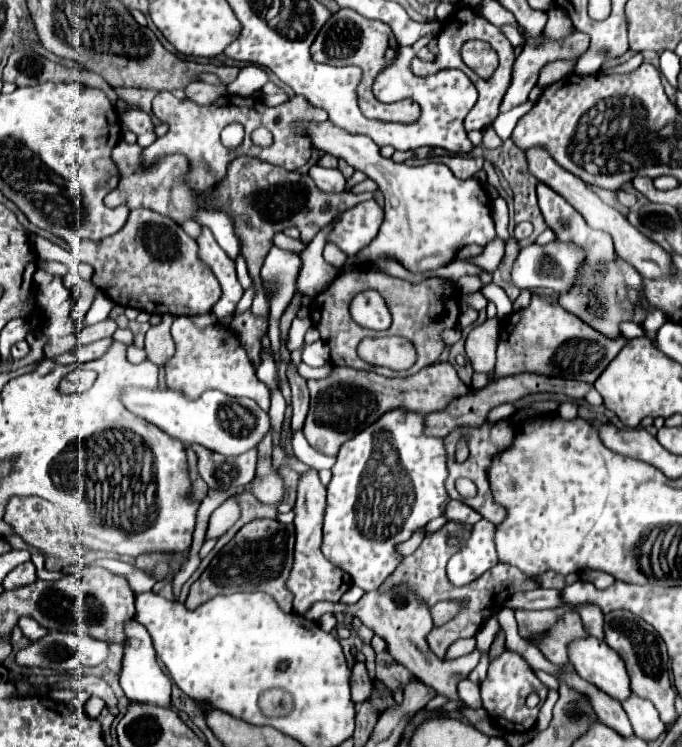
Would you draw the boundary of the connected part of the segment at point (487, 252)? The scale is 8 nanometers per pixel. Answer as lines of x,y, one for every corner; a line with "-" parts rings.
496,238
494,242
490,242
482,254
478,254
476,258
468,258
466,262
486,270
486,272
496,272
498,264
500,264
500,256
504,256
504,242
500,238

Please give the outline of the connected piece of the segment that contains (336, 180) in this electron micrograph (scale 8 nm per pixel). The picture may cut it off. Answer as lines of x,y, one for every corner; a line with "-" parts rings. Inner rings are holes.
314,164
310,168
310,176
314,178
314,182
318,182
318,188
326,190
326,192
340,192
340,190
344,190
344,184
346,184
340,170
328,170
318,164

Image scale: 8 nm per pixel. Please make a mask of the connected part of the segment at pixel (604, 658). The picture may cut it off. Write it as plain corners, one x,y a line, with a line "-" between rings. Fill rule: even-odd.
594,636
574,640
568,644
568,660
578,676
598,686
614,700
622,702
630,696
630,680
622,658
604,640

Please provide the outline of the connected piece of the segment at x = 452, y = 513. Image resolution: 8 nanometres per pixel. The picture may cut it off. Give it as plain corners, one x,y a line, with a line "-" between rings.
450,500
446,504
444,514
448,520
458,520
458,522
466,522
466,524
476,524
482,518
478,512
474,512
470,506
466,506
460,500

